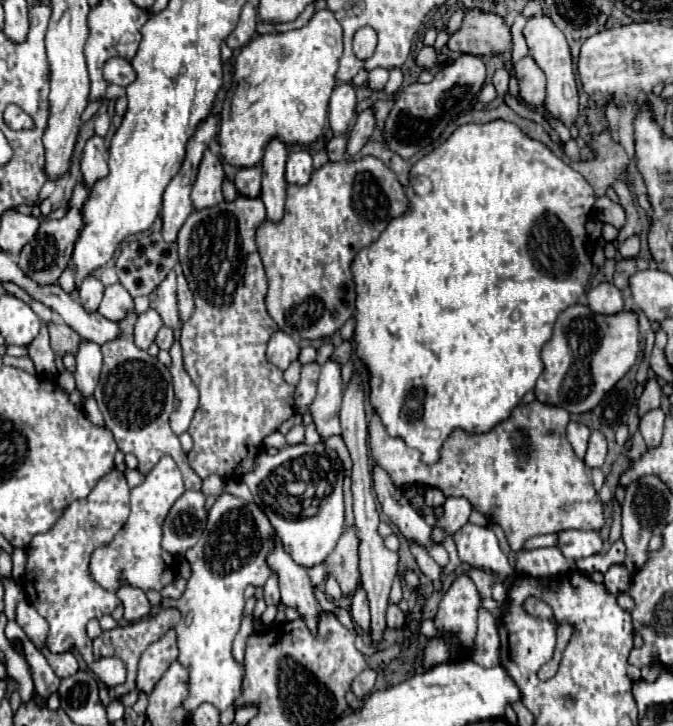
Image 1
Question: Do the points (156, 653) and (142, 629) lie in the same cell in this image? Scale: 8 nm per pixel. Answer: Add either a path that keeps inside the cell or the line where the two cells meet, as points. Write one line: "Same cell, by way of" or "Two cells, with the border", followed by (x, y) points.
Two cells, with the border (136, 688), (136, 679), (143, 652), (151, 644), (158, 642), (169, 628), (175, 627)

